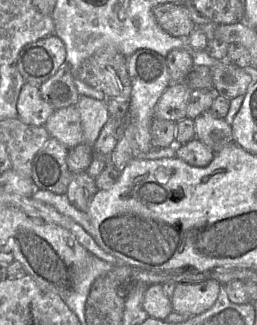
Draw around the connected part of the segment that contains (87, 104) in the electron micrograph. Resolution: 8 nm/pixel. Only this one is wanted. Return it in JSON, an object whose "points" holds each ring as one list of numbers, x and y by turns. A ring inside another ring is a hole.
{"points":[[80,95,75,106,81,117,84,143,93,147,103,126,109,119,106,102]]}

